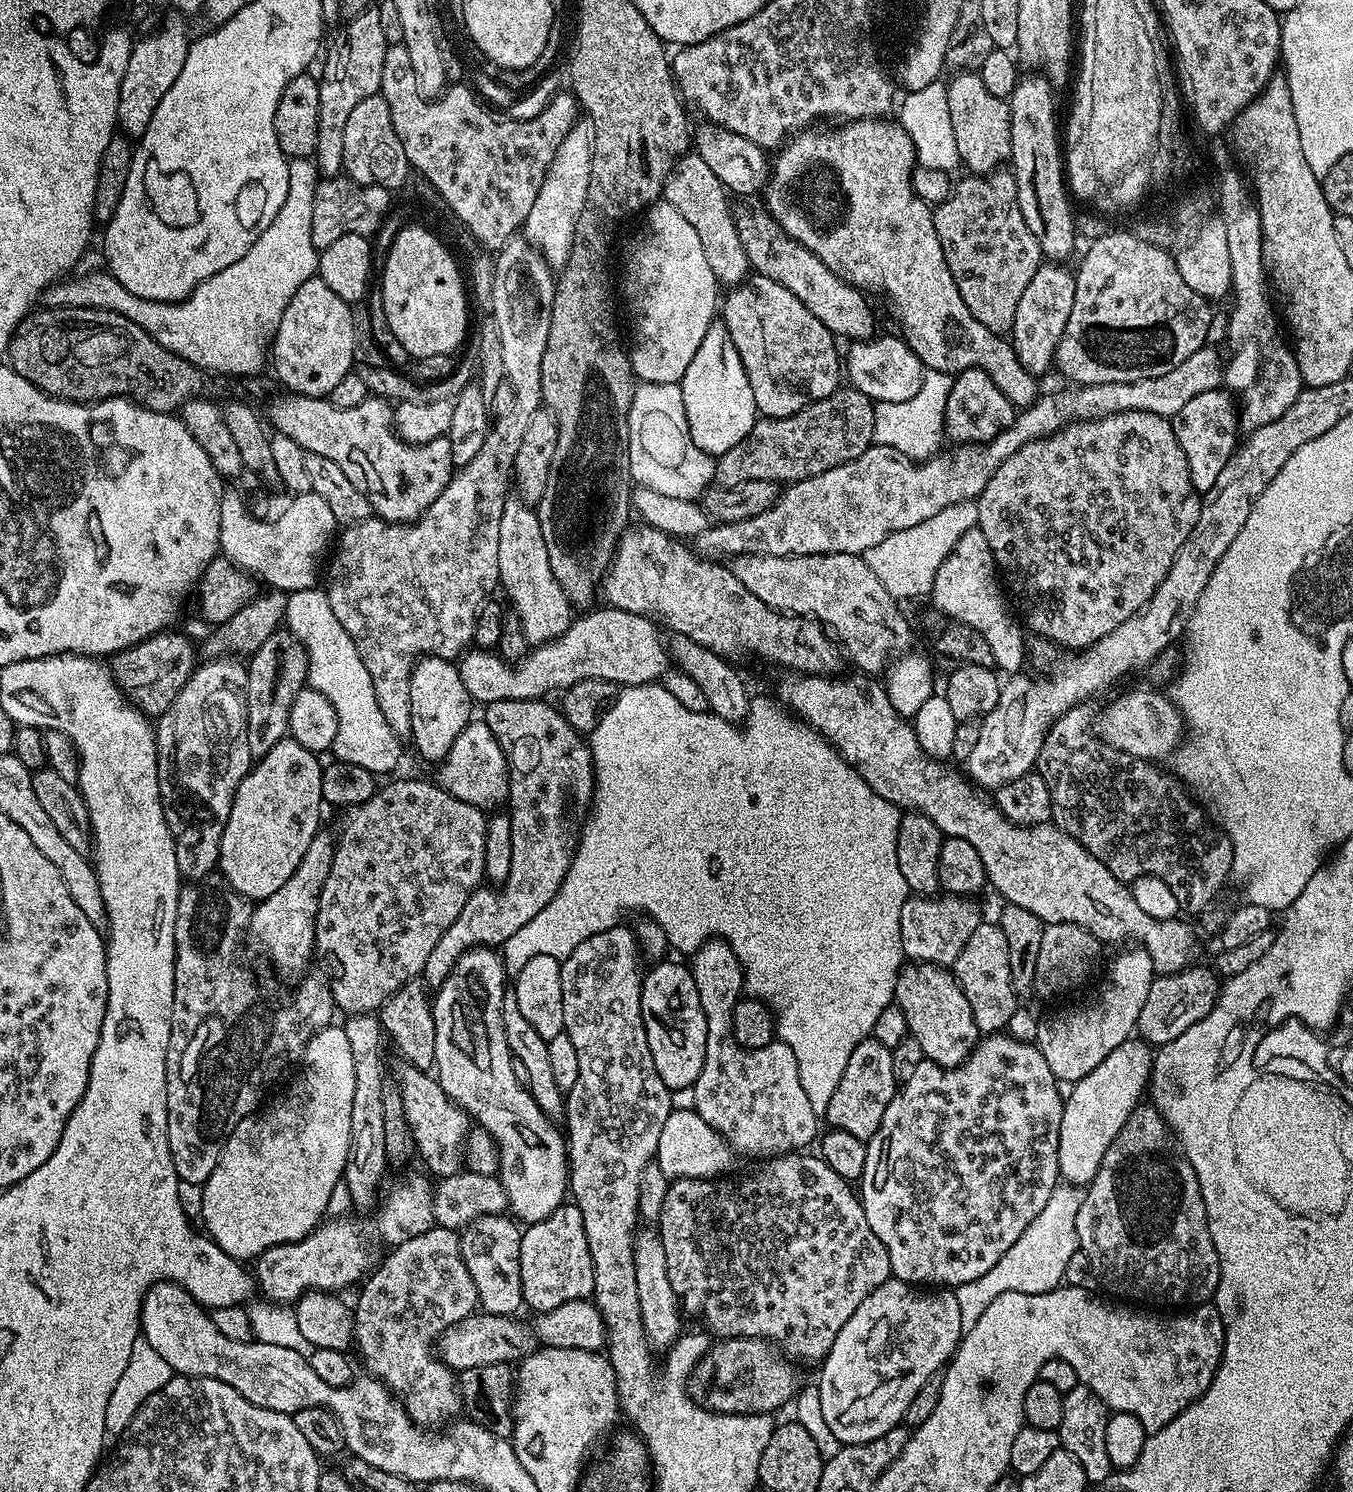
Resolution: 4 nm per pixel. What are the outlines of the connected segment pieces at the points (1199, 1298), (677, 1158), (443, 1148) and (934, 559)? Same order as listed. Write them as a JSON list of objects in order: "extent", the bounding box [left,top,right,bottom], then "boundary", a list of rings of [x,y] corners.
[{"extent":[1076,1102,1219,1310],"boundary":[[[1144,1102],[1137,1106],[1129,1115],[1128,1124],[1122,1126],[1110,1148],[1106,1150],[1104,1164],[1094,1174],[1092,1181],[1083,1193],[1078,1218],[1076,1219],[1076,1242],[1078,1248],[1085,1252],[1092,1267],[1092,1275],[1108,1292],[1113,1292],[1113,1297],[1124,1302],[1135,1302],[1140,1306],[1156,1306],[1161,1304],[1164,1310],[1184,1310],[1189,1306],[1204,1306],[1215,1297],[1216,1287],[1219,1282],[1219,1258],[1216,1253],[1216,1241],[1210,1238],[1210,1226],[1206,1206],[1202,1202],[1202,1190],[1198,1186],[1198,1178],[1194,1174],[1194,1166],[1178,1150],[1178,1145],[1173,1137],[1171,1128],[1162,1118],[1162,1114],[1151,1103]]]},{"extent":[654,1107,733,1178],"boundary":[[[677,1107],[666,1118],[666,1126],[662,1126],[654,1162],[669,1178],[716,1178],[731,1169],[728,1167],[732,1164],[732,1156],[733,1148],[695,1110]]]},{"extent":[398,1063,472,1179],"boundary":[[[405,1063],[399,1067],[398,1091],[414,1138],[417,1157],[421,1158],[433,1177],[436,1175],[436,1178],[444,1179],[453,1176],[463,1167],[463,1144],[472,1126],[471,1119],[446,1095],[439,1080],[431,1073]]]},{"extent":[863,502,978,602],"boundary":[[[975,502],[946,506],[946,510],[934,514],[934,518],[926,518],[926,522],[918,522],[918,526],[910,526],[910,530],[898,530],[869,552],[863,553],[865,562],[874,570],[874,575],[882,586],[897,602],[912,600],[915,596],[927,597],[934,586],[934,578],[938,574],[938,566],[946,562],[946,558],[954,550],[958,538],[966,534],[966,530],[977,527],[978,506]]]}]

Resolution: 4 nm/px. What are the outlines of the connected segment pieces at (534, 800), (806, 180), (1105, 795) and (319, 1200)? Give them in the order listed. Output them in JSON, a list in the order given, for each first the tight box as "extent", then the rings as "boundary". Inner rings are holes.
[{"extent":[422,699,596,990],"boundary":[[[543,699],[539,700],[499,700],[483,705],[482,719],[486,726],[498,738],[498,746],[502,746],[508,757],[508,798],[507,811],[512,817],[512,853],[510,854],[510,874],[506,882],[499,886],[481,886],[470,894],[466,906],[462,906],[462,914],[450,922],[450,930],[438,938],[430,958],[426,958],[426,966],[422,980],[429,989],[435,990],[446,982],[450,970],[462,958],[464,952],[471,948],[495,948],[507,945],[509,939],[530,918],[535,918],[541,910],[558,894],[562,882],[566,878],[568,868],[572,865],[574,851],[574,834],[568,829],[568,800],[564,797],[564,788],[572,788],[572,796],[576,800],[587,801],[596,787],[596,777],[592,770],[592,749],[585,737],[576,732],[566,722],[563,712],[552,708]]]},{"extent":[762,118,1042,410],"boundary":[[[873,118],[870,120],[854,120],[850,126],[832,126],[829,132],[812,132],[813,130],[801,130],[791,137],[775,153],[774,159],[770,164],[771,176],[766,185],[766,191],[763,193],[762,199],[766,203],[766,211],[775,218],[778,226],[782,226],[782,230],[790,238],[794,238],[802,246],[806,246],[806,250],[813,252],[818,259],[831,272],[835,272],[836,277],[845,280],[847,284],[854,288],[863,290],[865,293],[885,292],[888,300],[892,303],[892,312],[896,315],[896,320],[900,323],[899,331],[902,333],[903,339],[914,350],[914,354],[920,356],[920,360],[924,363],[925,369],[933,368],[939,372],[947,372],[955,374],[957,372],[965,372],[971,368],[983,368],[986,374],[990,374],[990,378],[994,382],[994,386],[998,386],[998,390],[1002,390],[1002,394],[1011,402],[1013,409],[1023,410],[1035,404],[1041,395],[1042,389],[1039,388],[1037,377],[1032,376],[1022,366],[1022,362],[1018,362],[1018,354],[1012,349],[1011,343],[1003,335],[991,332],[986,326],[982,326],[982,322],[978,322],[978,318],[974,318],[974,314],[970,314],[970,310],[962,302],[962,294],[958,294],[958,286],[954,282],[954,274],[950,274],[950,266],[946,266],[946,258],[942,250],[942,242],[938,242],[938,234],[934,230],[934,218],[932,217],[933,209],[925,202],[912,188],[912,173],[917,167],[916,151],[910,142],[910,138],[906,134],[906,130],[900,127],[899,123],[892,122],[884,118]]]},{"extent":[1035,706,1232,913],"boundary":[[[1077,706],[1071,708],[1068,712],[1052,722],[1052,729],[1044,735],[1042,742],[1042,750],[1036,759],[1035,771],[1040,773],[1040,777],[1046,782],[1046,786],[1050,790],[1050,802],[1052,803],[1051,823],[1057,828],[1061,828],[1066,834],[1072,837],[1082,845],[1090,854],[1094,854],[1094,858],[1098,858],[1098,862],[1102,862],[1106,866],[1106,870],[1110,870],[1110,874],[1114,874],[1114,878],[1121,880],[1123,884],[1131,885],[1137,876],[1152,875],[1154,878],[1160,878],[1170,886],[1171,893],[1174,894],[1181,909],[1186,913],[1197,912],[1203,913],[1209,907],[1208,904],[1220,892],[1220,887],[1232,876],[1232,843],[1230,838],[1224,833],[1224,829],[1217,826],[1210,819],[1209,813],[1194,799],[1193,793],[1186,790],[1185,785],[1176,779],[1171,771],[1165,770],[1163,767],[1157,766],[1152,762],[1136,762],[1133,768],[1112,768],[1112,760],[1108,756],[1100,756],[1100,752],[1096,748],[1092,748],[1096,744],[1094,737],[1088,733],[1088,727],[1092,724],[1092,712],[1088,706]]]},{"extent":[199,1022,354,1262],"boundary":[[[333,1022],[322,1030],[318,1030],[318,1034],[312,1036],[306,1046],[302,1057],[303,1064],[304,1069],[301,1070],[300,1077],[277,1100],[269,1099],[263,1107],[253,1112],[252,1115],[242,1118],[242,1122],[238,1122],[238,1126],[234,1126],[230,1138],[226,1138],[226,1142],[222,1146],[218,1166],[214,1166],[210,1178],[202,1185],[199,1219],[204,1220],[203,1231],[223,1252],[241,1262],[255,1261],[262,1253],[274,1246],[293,1244],[294,1241],[300,1240],[303,1236],[309,1236],[325,1219],[326,1202],[330,1202],[330,1193],[334,1191],[336,1184],[341,1183],[344,1175],[346,1158],[350,1150],[350,1106],[354,1106],[354,1058],[350,1055],[350,1042],[346,1039],[344,1027]]]}]

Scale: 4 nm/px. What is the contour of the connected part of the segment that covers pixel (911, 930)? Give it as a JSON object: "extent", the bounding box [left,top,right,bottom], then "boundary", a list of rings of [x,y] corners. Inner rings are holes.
{"extent":[899,894,982,965],"boundary":[[[940,894],[935,898],[913,895],[902,906],[899,951],[905,957],[908,955],[907,959],[912,962],[955,965],[958,954],[962,954],[962,946],[966,946],[970,934],[974,934],[974,930],[978,930],[982,922],[980,908],[974,901],[975,899],[967,896],[947,894]]]}

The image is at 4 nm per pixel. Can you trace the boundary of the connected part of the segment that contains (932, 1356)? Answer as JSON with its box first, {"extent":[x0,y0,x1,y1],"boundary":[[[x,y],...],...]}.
{"extent":[818,1282,966,1445],"boundary":[[[903,1282],[893,1283],[891,1288],[892,1296],[873,1294],[850,1314],[850,1322],[838,1330],[830,1354],[818,1368],[822,1418],[826,1418],[834,1438],[838,1438],[841,1445],[874,1442],[874,1438],[882,1438],[886,1430],[897,1427],[903,1421],[906,1406],[910,1406],[914,1394],[922,1390],[926,1378],[941,1371],[955,1356],[960,1338],[966,1331],[955,1291],[921,1290]]]}

